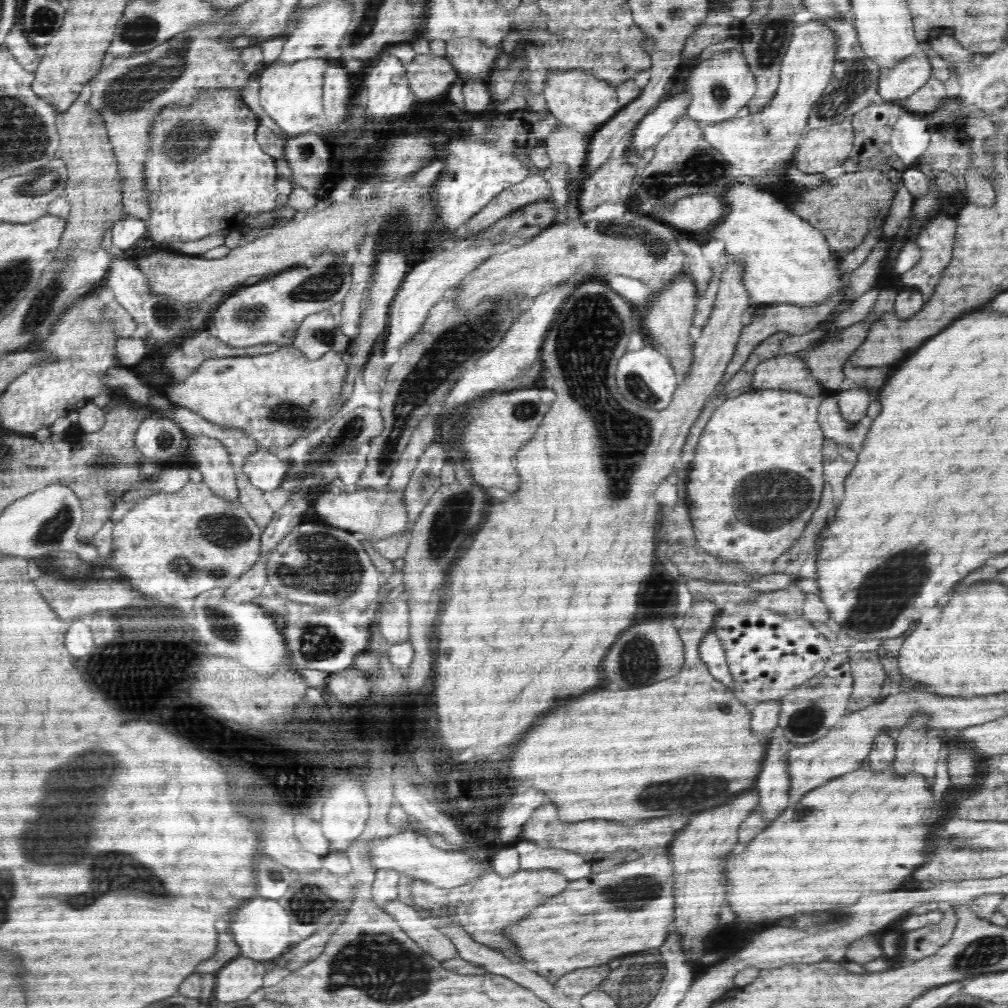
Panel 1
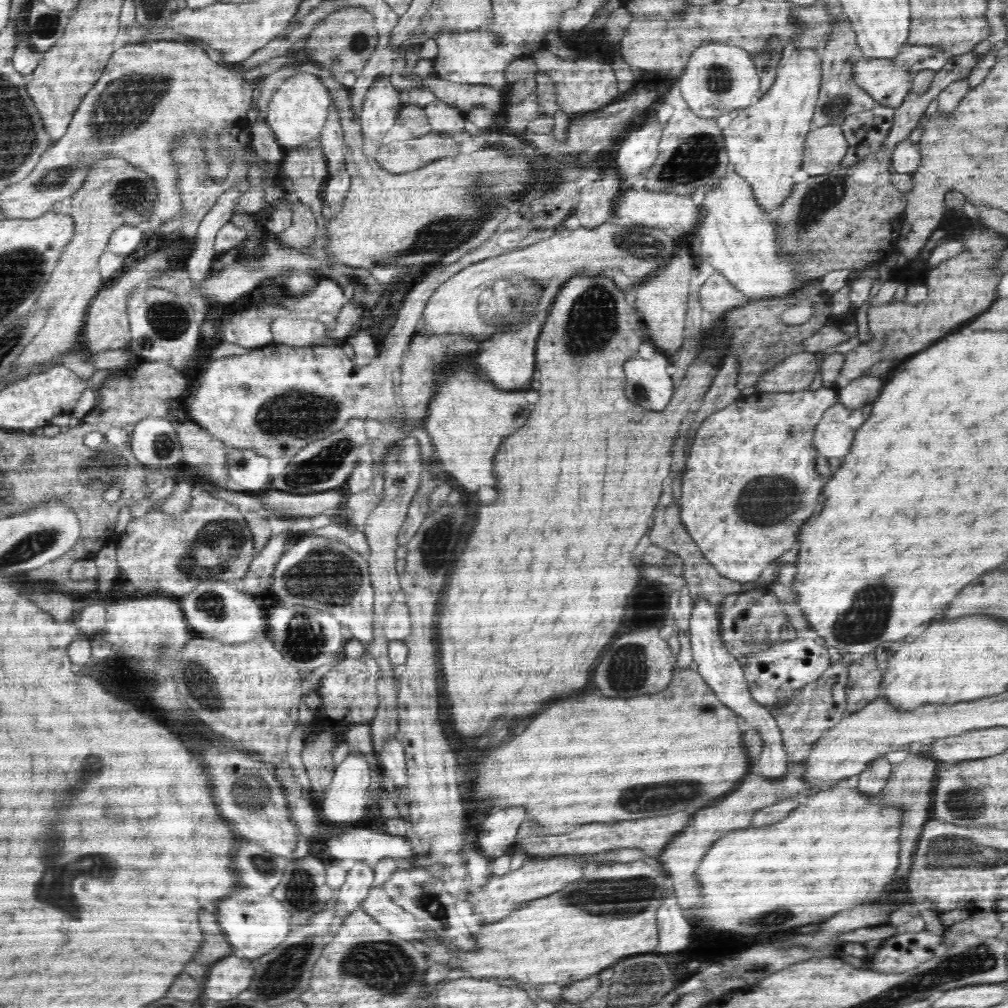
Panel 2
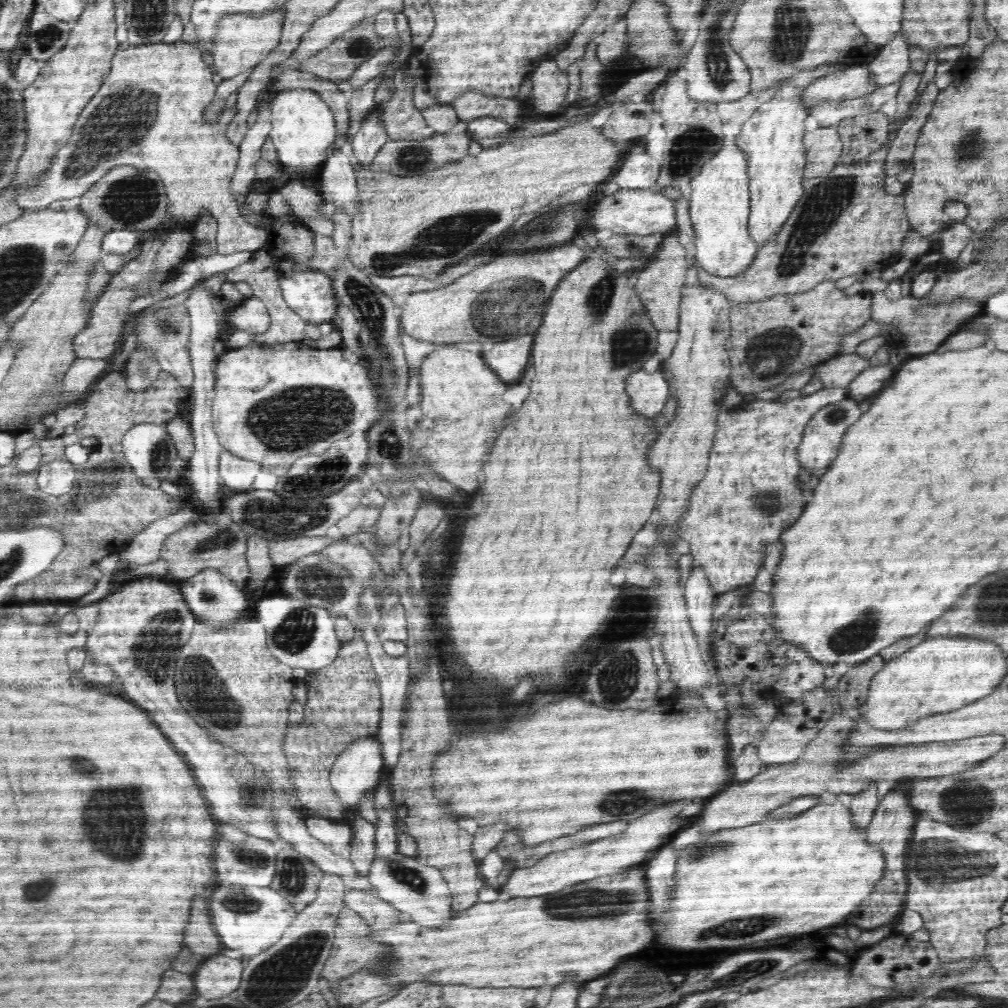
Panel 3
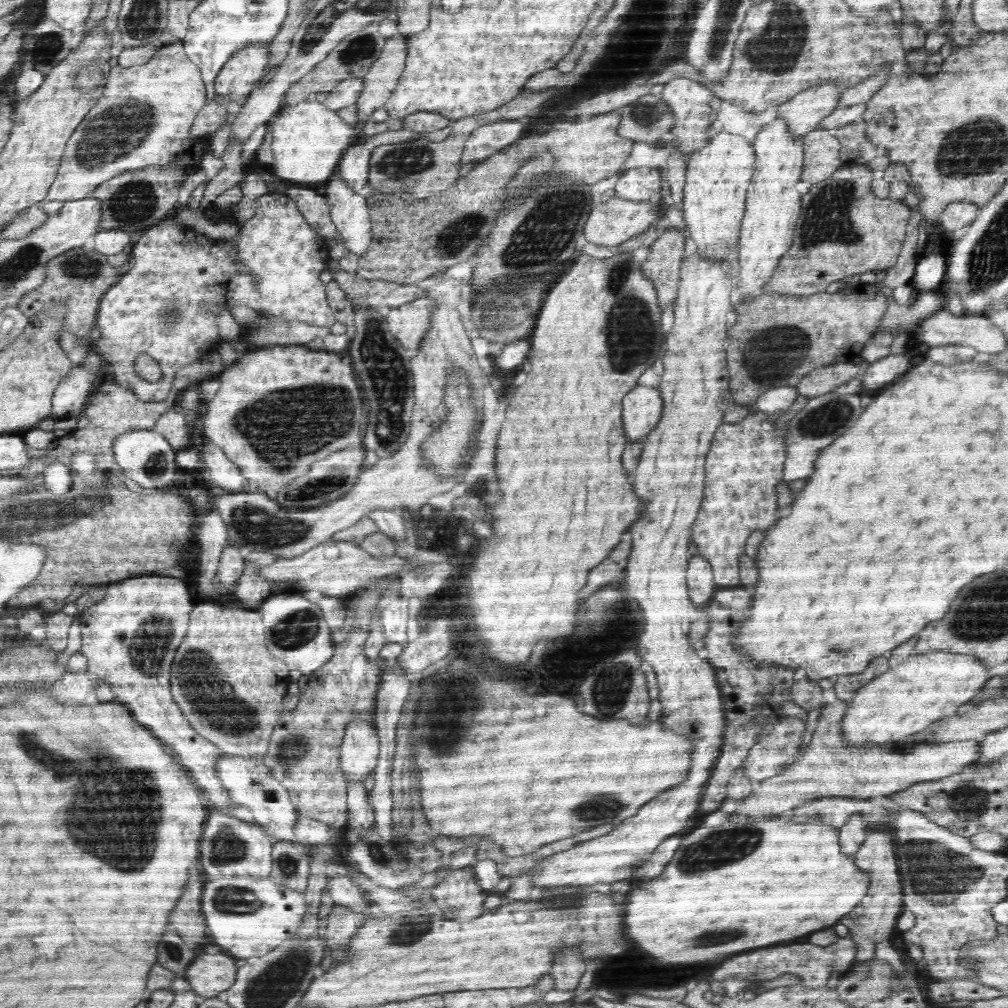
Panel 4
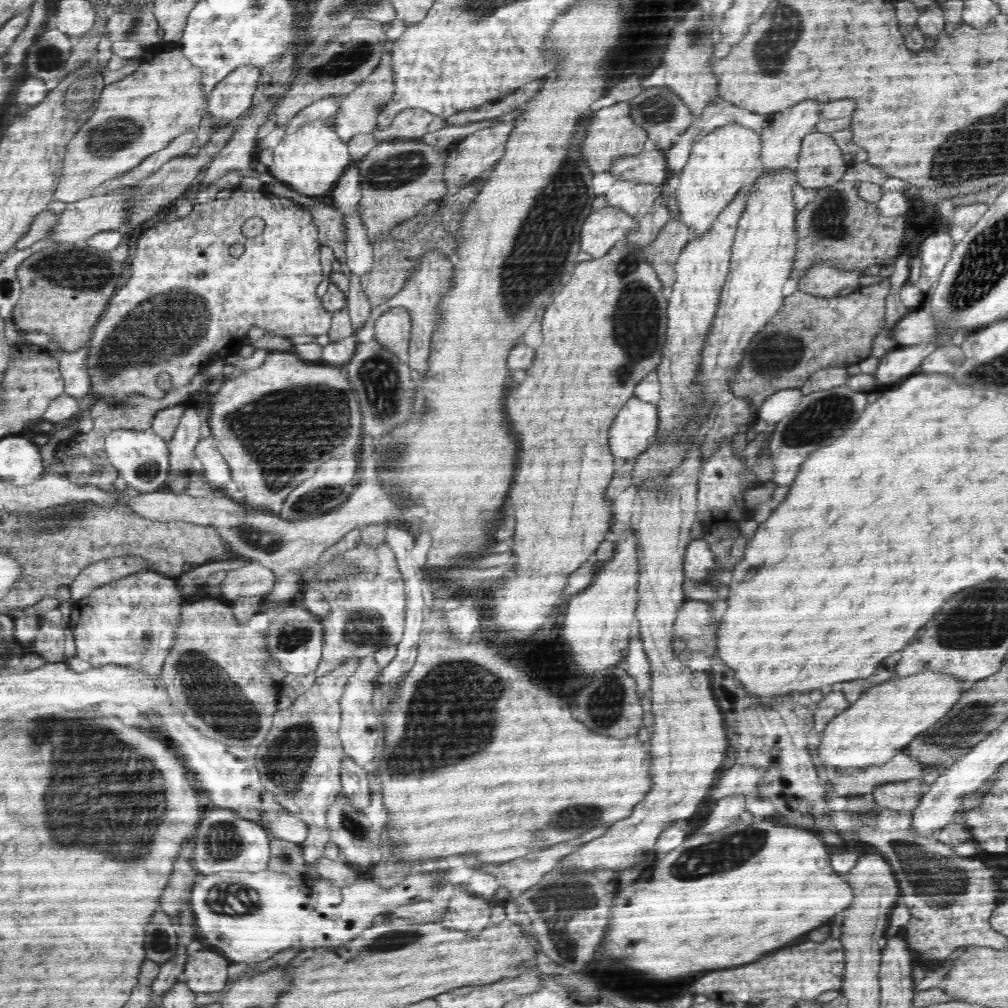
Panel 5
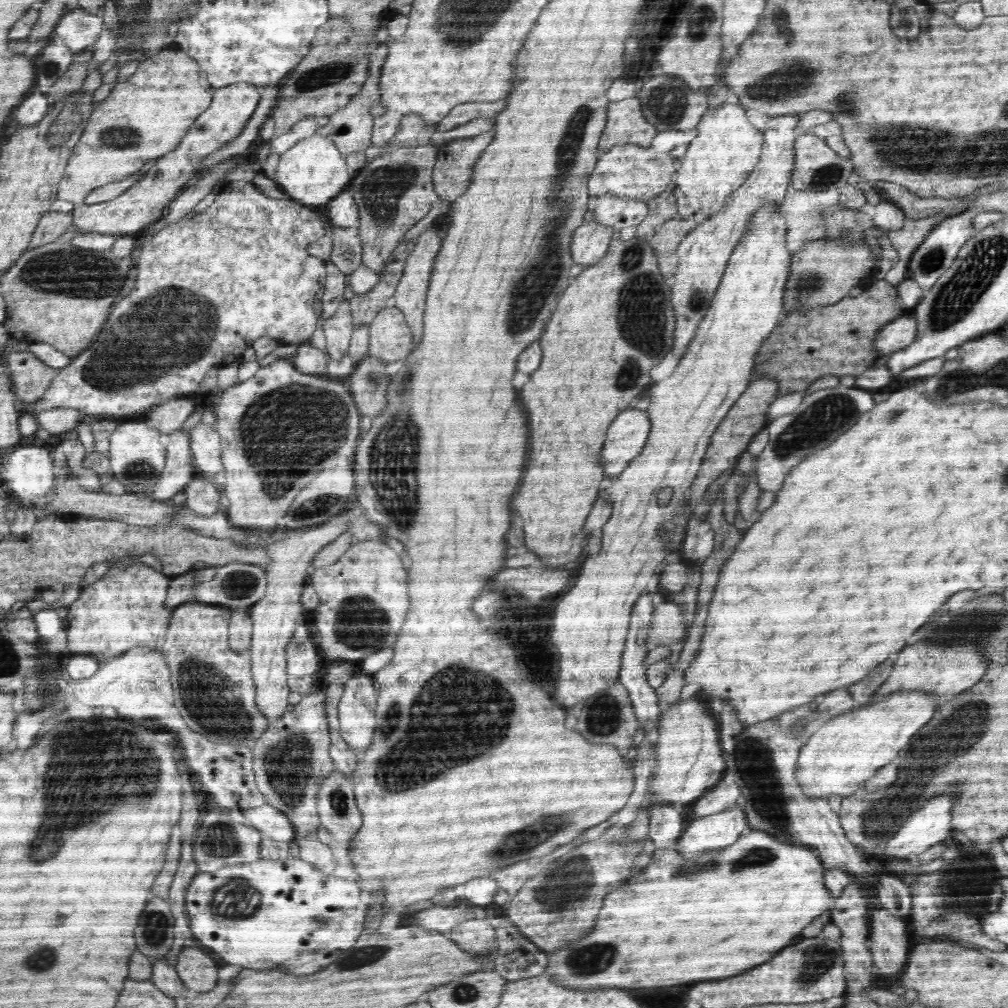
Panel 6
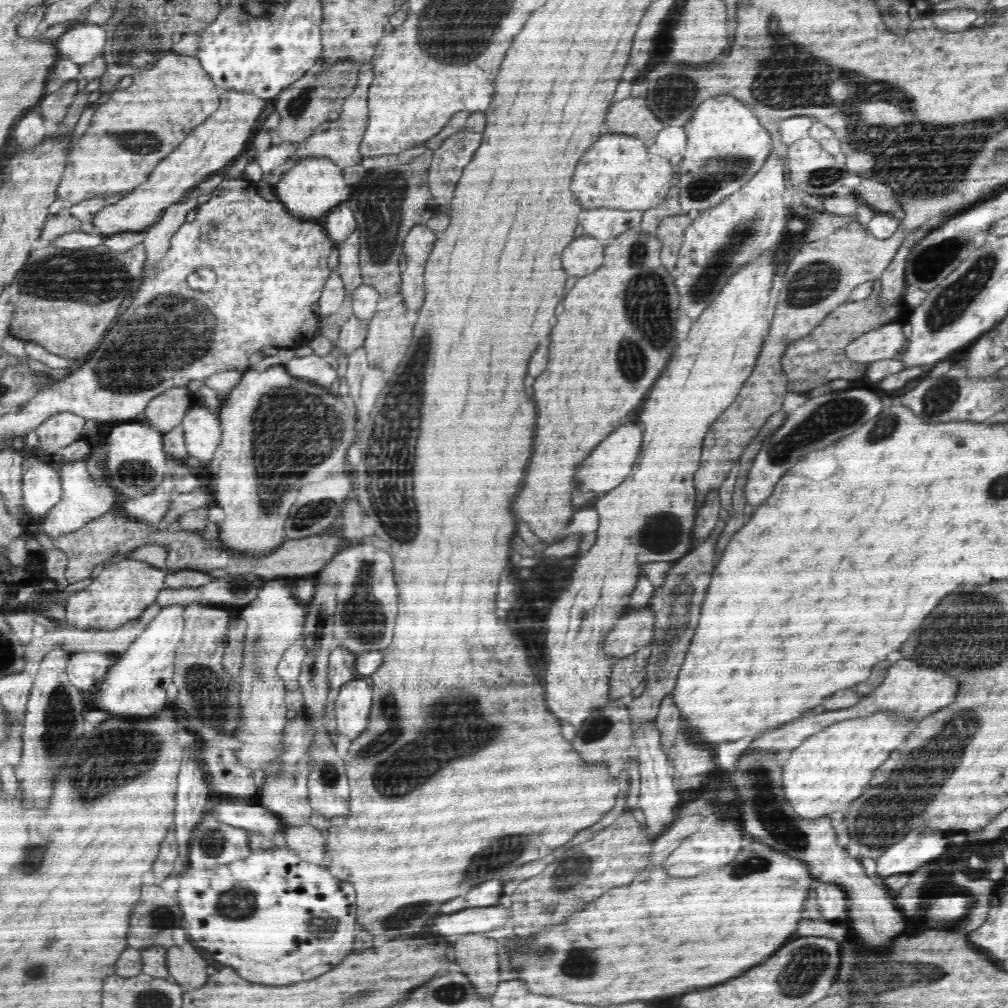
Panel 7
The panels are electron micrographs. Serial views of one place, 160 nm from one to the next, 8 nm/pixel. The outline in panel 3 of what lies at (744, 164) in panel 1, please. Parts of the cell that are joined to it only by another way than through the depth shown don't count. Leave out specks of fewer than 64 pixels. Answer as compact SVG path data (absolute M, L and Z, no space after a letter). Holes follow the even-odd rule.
M774 96L770 102L762 104L754 116L744 124L740 138L736 144L748 156L748 174L750 174L750 220L748 234L762 248L768 244L790 218L796 202L802 194L802 176L806 164L806 148L804 148L804 122L806 108L800 104L800 98L782 100Z

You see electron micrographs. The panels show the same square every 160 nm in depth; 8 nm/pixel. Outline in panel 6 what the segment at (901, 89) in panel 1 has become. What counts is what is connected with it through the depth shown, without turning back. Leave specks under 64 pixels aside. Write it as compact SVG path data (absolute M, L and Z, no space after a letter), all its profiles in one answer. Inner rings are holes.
M780 116L772 118L768 122L768 130L764 132L764 148L762 148L762 158L754 172L748 176L746 184L736 190L728 202L724 204L716 214L707 218L704 222L697 224L680 241L676 250L677 263L673 270L676 284L672 286L672 304L674 304L675 332L674 352L677 360L684 356L688 350L692 338L695 337L700 321L707 313L711 305L716 289L722 282L724 270L728 266L728 261L732 252L746 230L752 214L756 214L758 208L772 204L776 208L782 206L784 196L786 196L786 186L790 182L792 170L794 170L794 126L798 124L796 116Z

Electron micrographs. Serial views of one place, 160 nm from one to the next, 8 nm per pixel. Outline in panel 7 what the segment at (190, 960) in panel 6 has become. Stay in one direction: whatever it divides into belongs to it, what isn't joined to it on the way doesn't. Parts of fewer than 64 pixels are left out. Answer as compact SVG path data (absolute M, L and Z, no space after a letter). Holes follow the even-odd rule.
M187 942L167 949L166 966L175 982L188 989L197 989L204 986L208 978L204 958L205 954Z

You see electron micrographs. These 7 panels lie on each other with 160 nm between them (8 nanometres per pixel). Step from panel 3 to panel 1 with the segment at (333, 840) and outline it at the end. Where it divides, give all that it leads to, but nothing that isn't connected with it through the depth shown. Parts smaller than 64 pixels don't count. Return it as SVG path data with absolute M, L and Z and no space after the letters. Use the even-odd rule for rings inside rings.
M402 832L390 838L382 838L382 840L374 840L368 848L370 856L372 856L372 866L376 868L392 868L398 872L404 872L407 876L418 878L430 884L436 884L438 888L450 889L456 886L462 886L476 876L480 876L482 872L489 872L486 870L491 862L480 862L474 858L468 858L462 852L444 852L438 850L430 844L430 840L422 834L416 832Z

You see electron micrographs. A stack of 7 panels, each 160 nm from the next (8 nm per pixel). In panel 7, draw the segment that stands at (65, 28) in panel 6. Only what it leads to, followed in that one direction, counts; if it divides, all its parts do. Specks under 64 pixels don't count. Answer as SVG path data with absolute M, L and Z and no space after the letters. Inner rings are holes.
M86 19L77 20L58 40L62 54L68 54L76 64L86 64L102 54L107 42L107 30L102 24L92 24Z

